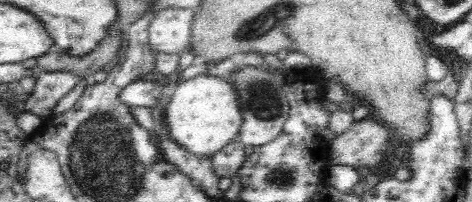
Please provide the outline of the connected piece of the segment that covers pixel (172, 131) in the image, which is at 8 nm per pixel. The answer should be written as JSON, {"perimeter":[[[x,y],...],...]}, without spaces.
{"perimeter":[[[200,74],[187,81],[175,82],[169,101],[163,108],[167,137],[184,152],[196,158],[211,158],[237,140],[242,126],[237,96],[227,79]]]}

